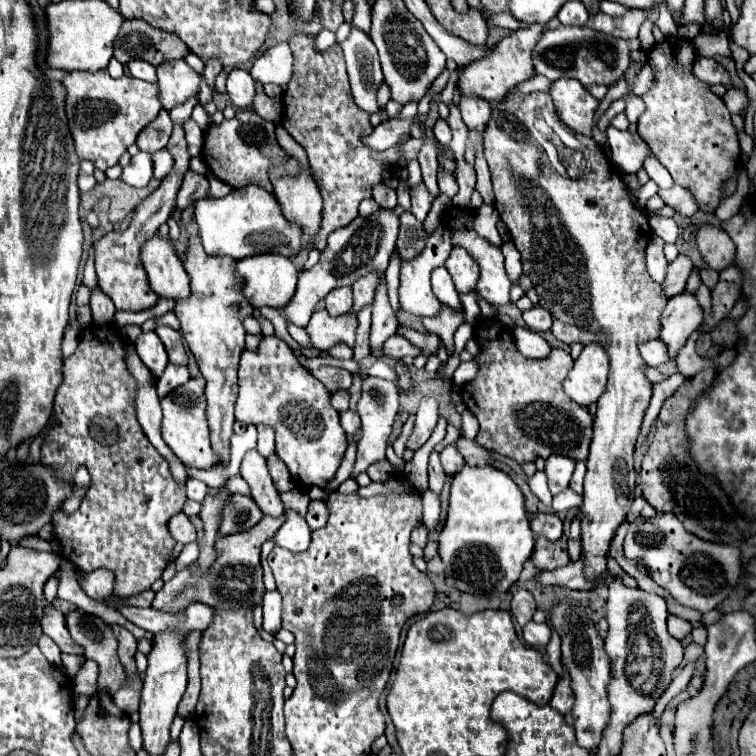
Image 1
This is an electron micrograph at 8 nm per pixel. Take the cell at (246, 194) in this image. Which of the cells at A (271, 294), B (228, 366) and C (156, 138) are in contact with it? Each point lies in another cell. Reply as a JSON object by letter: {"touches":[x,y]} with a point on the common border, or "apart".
{"A":{"touches":[266,253]},"B":{"touches":[208,253]},"C":"apart"}

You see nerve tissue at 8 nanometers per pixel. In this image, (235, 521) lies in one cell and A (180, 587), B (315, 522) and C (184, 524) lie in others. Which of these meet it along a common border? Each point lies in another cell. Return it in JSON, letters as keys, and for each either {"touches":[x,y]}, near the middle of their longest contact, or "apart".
{"A":{"touches":[242,531]},"B":"apart","C":"apart"}

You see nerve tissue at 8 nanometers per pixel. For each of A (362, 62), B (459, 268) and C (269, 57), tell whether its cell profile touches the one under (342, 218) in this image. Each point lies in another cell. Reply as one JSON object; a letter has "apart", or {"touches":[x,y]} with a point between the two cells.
{"A":{"touches":[349,83]},"B":"apart","C":{"touches":[292,64]}}

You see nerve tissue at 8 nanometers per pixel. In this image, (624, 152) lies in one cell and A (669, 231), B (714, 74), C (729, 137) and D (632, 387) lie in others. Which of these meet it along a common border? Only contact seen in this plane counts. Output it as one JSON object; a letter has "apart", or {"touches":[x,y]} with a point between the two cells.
{"A":"apart","B":"apart","C":{"touches":[646,142]},"D":{"touches":[615,166]}}

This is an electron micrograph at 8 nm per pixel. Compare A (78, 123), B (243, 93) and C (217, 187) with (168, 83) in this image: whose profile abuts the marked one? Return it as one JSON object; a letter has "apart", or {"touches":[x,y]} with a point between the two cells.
{"A":{"touches":[158,97]},"B":"apart","C":"apart"}

